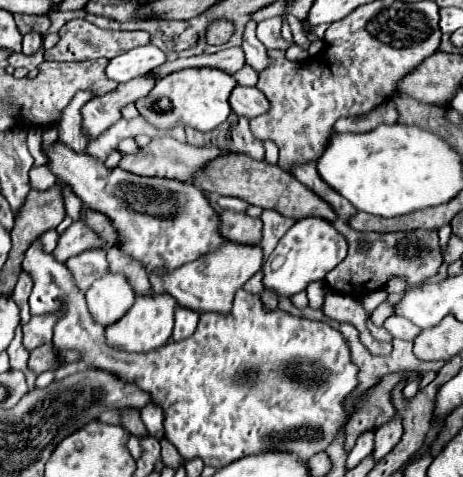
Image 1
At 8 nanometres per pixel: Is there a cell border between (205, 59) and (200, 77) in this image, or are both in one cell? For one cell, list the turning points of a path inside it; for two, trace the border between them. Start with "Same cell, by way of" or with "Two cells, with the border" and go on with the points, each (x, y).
Two cells, with the border (159, 78), (173, 74), (176, 70), (195, 67), (219, 68), (232, 75)

